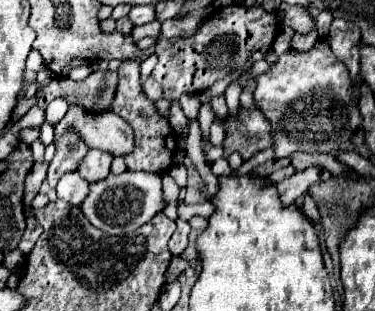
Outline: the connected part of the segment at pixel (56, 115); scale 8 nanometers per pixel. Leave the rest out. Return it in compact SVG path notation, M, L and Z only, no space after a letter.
M66 96L56 98L56 100L52 100L52 102L48 104L48 108L46 108L46 120L56 124L58 120L64 118L64 112L66 112L66 110L68 110L68 100L66 100Z

